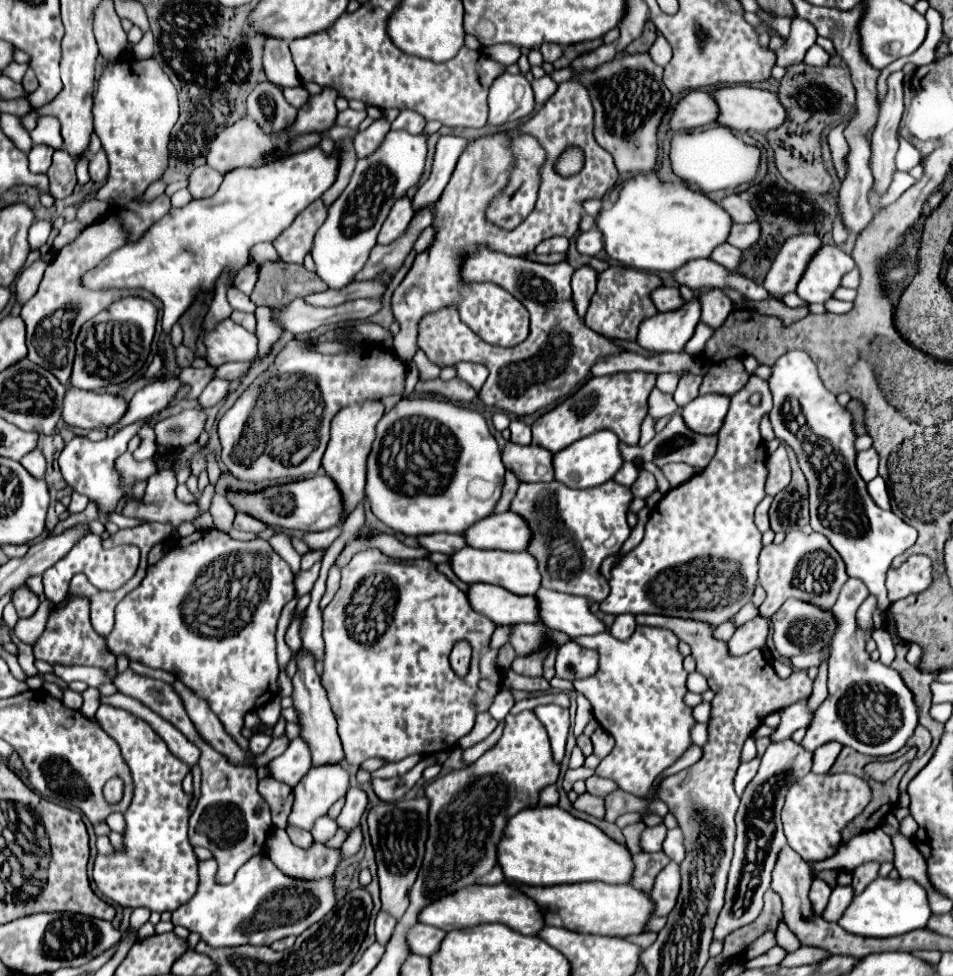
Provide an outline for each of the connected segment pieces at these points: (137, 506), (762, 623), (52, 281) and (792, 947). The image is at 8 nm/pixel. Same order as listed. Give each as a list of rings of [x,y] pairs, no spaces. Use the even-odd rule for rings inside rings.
[[[172,468],[158,470],[154,476],[148,478],[146,492],[142,500],[130,498],[124,508],[122,516],[136,518],[142,522],[170,522],[178,526],[180,522],[192,522],[198,518],[196,504],[184,504],[174,494],[176,476],[172,476]]]
[[[758,614],[756,618],[742,624],[734,632],[734,636],[728,642],[728,648],[730,648],[730,652],[734,656],[746,654],[746,652],[750,652],[754,648],[764,648],[768,632],[770,632],[770,618],[764,618],[764,616]]]
[[[118,212],[108,214],[106,218],[102,218],[102,222],[94,222],[90,226],[86,226],[76,240],[66,244],[54,256],[54,260],[48,264],[48,268],[44,272],[38,292],[22,306],[22,320],[26,322],[28,358],[34,364],[50,370],[60,380],[60,384],[68,384],[68,380],[70,380],[74,352],[76,352],[76,346],[74,346],[76,336],[78,336],[82,324],[88,322],[92,316],[96,316],[98,312],[108,308],[112,302],[122,300],[124,296],[146,298],[160,310],[160,302],[156,300],[156,296],[152,296],[144,290],[112,290],[110,288],[110,290],[92,292],[92,290],[84,288],[82,276],[88,270],[96,268],[96,264],[100,264],[112,250],[124,246],[126,242],[128,242],[128,232],[124,232],[124,228],[120,228]]]
[[[781,920],[778,924],[776,939],[777,944],[784,948],[788,953],[796,951],[801,946],[799,940],[788,928],[784,920]]]

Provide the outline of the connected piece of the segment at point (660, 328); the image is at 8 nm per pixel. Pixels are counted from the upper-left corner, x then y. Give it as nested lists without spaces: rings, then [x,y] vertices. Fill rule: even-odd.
[[[696,298],[674,312],[658,312],[644,320],[638,328],[638,346],[646,352],[682,352],[692,338],[700,320],[700,304]]]

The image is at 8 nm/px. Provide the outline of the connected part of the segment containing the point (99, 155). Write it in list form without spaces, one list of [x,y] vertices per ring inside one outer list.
[[[104,150],[96,152],[90,158],[90,168],[88,170],[90,170],[92,182],[96,182],[96,184],[100,184],[106,178],[106,174],[108,174],[108,160],[106,160],[106,152]]]

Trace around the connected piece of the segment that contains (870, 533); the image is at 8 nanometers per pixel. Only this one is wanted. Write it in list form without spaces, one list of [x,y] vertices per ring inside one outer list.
[[[788,352],[784,354],[774,366],[772,366],[772,376],[768,380],[772,396],[774,396],[774,408],[770,410],[770,422],[774,428],[774,434],[778,440],[786,442],[798,458],[798,464],[808,480],[808,492],[810,492],[810,526],[814,532],[824,534],[830,544],[836,548],[836,552],[842,556],[844,564],[846,564],[846,572],[850,576],[860,578],[870,594],[874,594],[878,598],[880,606],[888,604],[888,596],[886,596],[886,570],[892,564],[892,560],[906,552],[914,542],[916,542],[916,530],[912,526],[908,526],[904,520],[900,520],[894,512],[886,512],[876,508],[876,504],[872,504],[872,498],[868,496],[866,490],[866,482],[860,478],[858,470],[856,470],[856,432],[852,428],[852,414],[842,408],[836,402],[836,396],[832,392],[828,392],[822,384],[822,380],[818,378],[816,372],[816,364],[812,362],[812,358],[806,352]]]

